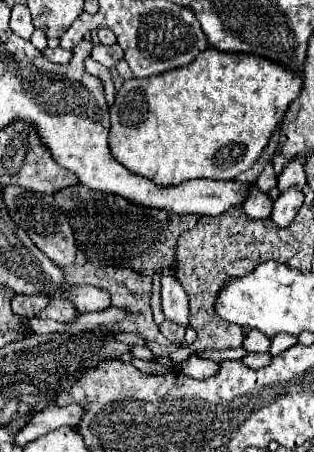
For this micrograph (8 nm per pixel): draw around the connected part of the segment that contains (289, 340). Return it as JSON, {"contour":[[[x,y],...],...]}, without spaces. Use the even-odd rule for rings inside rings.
{"contour":[[[286,333],[276,335],[276,337],[272,339],[270,353],[272,353],[272,355],[278,355],[278,353],[282,353],[282,351],[290,349],[290,347],[292,347],[292,345],[296,345],[296,343],[298,343],[298,339],[296,339],[296,337],[292,337],[292,335],[286,335]]]}

